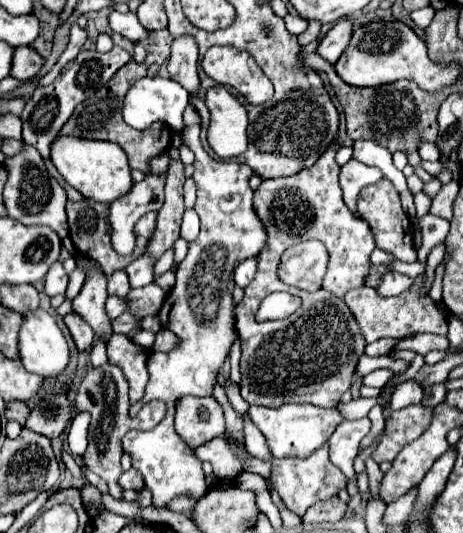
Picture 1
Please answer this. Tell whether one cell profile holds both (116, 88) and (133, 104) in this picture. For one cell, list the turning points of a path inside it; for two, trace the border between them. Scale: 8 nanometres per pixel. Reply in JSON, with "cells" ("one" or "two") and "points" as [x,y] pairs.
{"cells":"two","points":[[147,76],[143,79],[138,79],[129,88],[123,102],[123,120],[130,127],[138,131],[146,130],[157,122],[165,123],[171,130]]}

